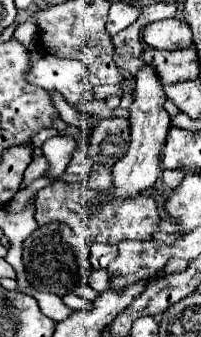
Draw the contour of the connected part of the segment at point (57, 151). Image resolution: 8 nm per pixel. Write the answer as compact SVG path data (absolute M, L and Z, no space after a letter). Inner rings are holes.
M56 136L56 138L46 140L42 150L44 150L44 156L50 166L44 172L44 178L60 178L70 162L70 156L76 146L78 146L76 136Z

